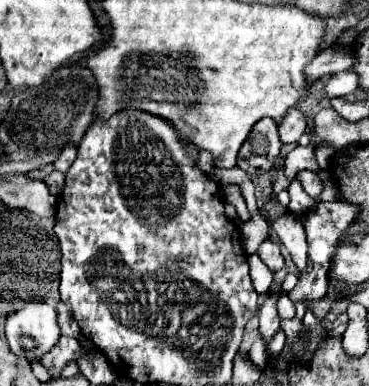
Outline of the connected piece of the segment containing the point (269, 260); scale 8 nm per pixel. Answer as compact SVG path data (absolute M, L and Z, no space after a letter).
M264 240L258 248L258 256L262 258L262 262L272 270L278 272L284 268L284 256L280 252L280 246L276 246L272 240Z

